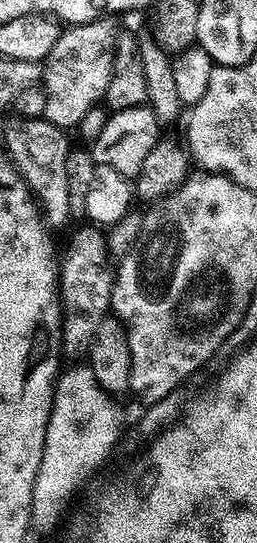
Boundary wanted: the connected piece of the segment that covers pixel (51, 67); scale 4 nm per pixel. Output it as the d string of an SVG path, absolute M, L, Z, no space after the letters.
M63 30L56 45L50 50L49 57L44 60L44 84L46 83L44 118L63 129L77 128L78 122L88 112L95 110L96 105L103 102L106 94L108 47L86 31L89 30Z

